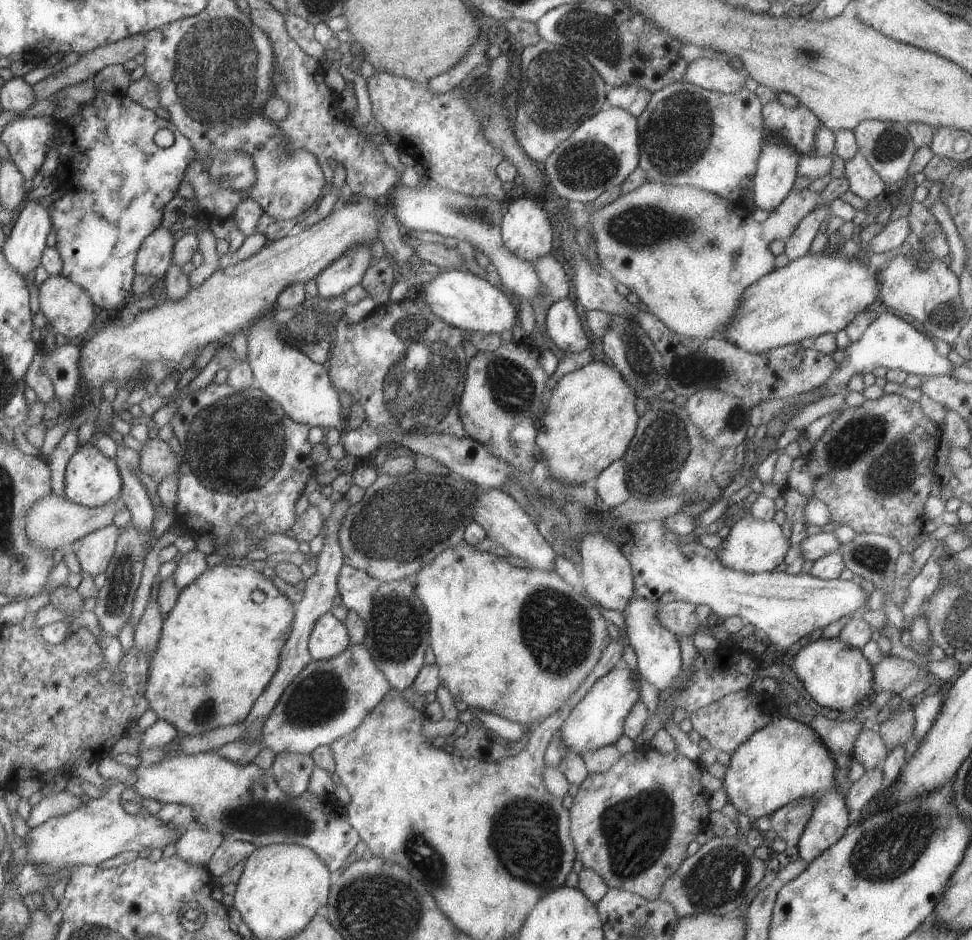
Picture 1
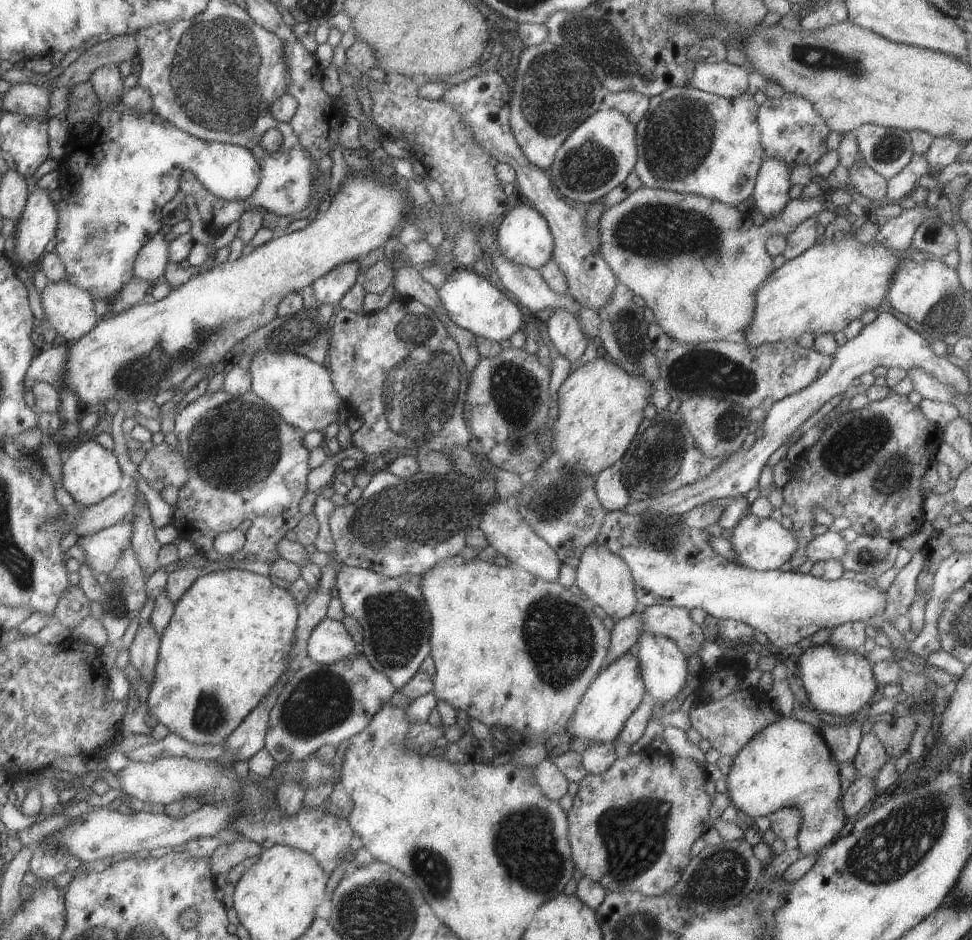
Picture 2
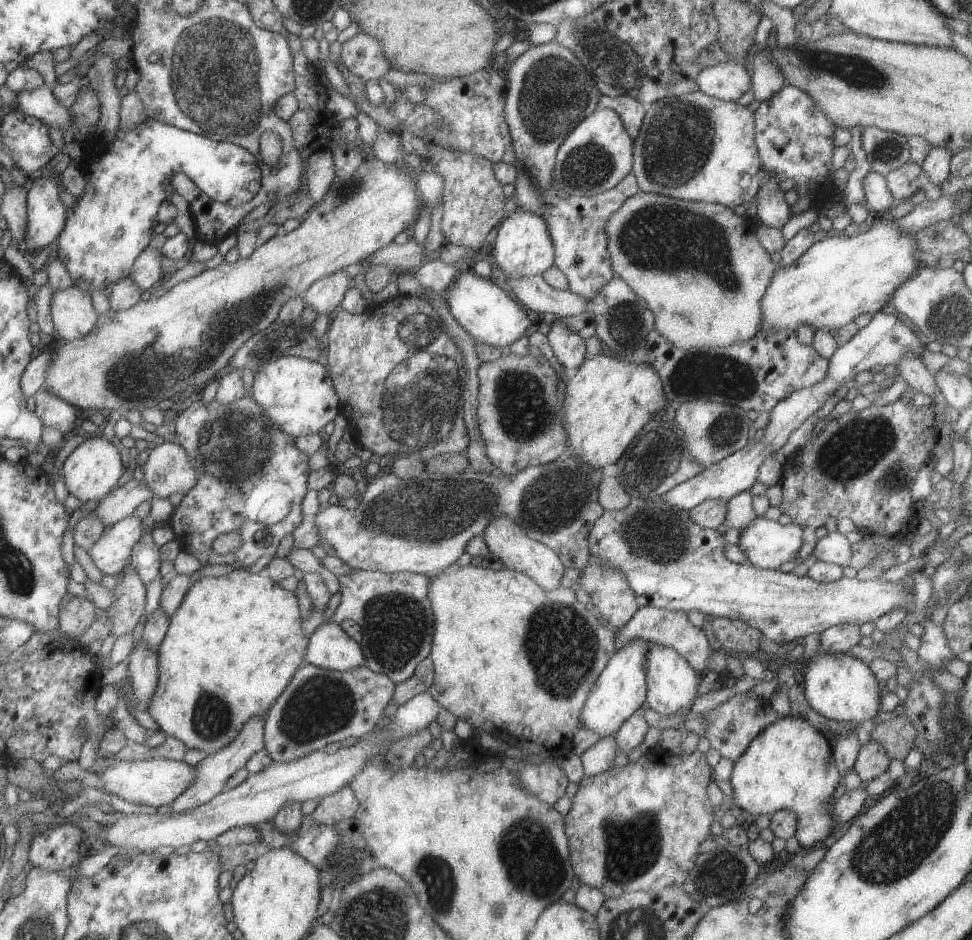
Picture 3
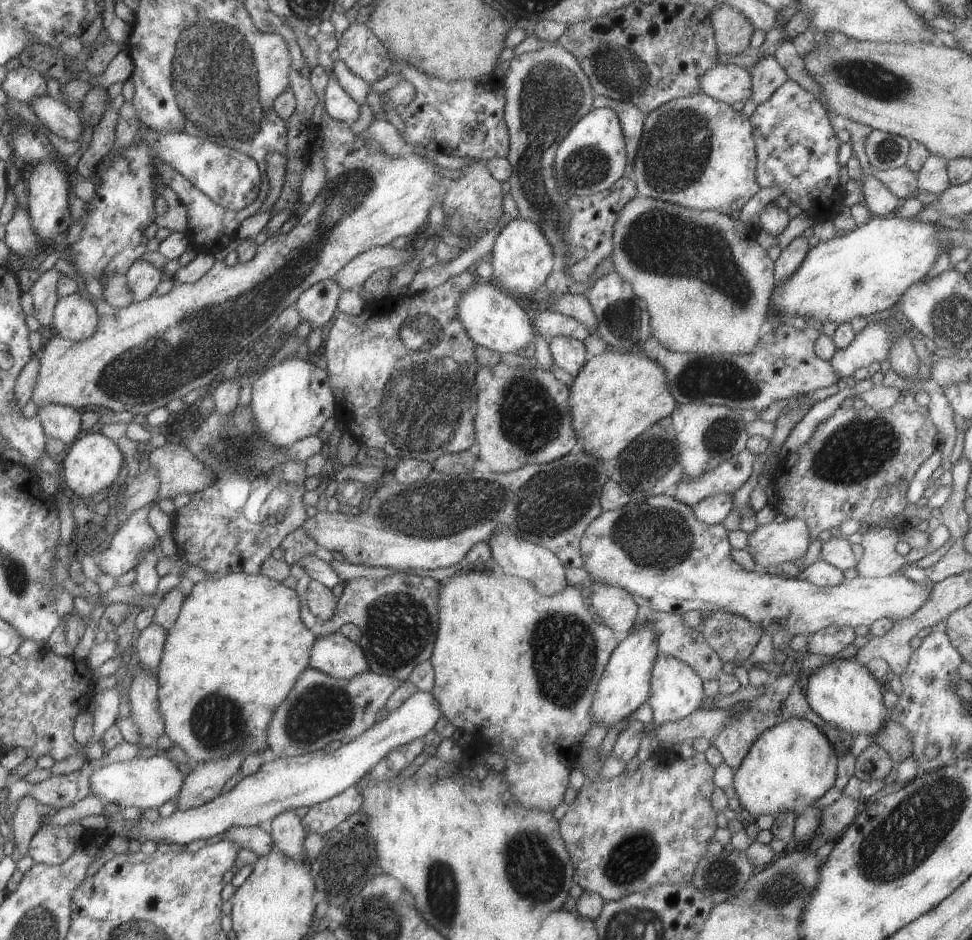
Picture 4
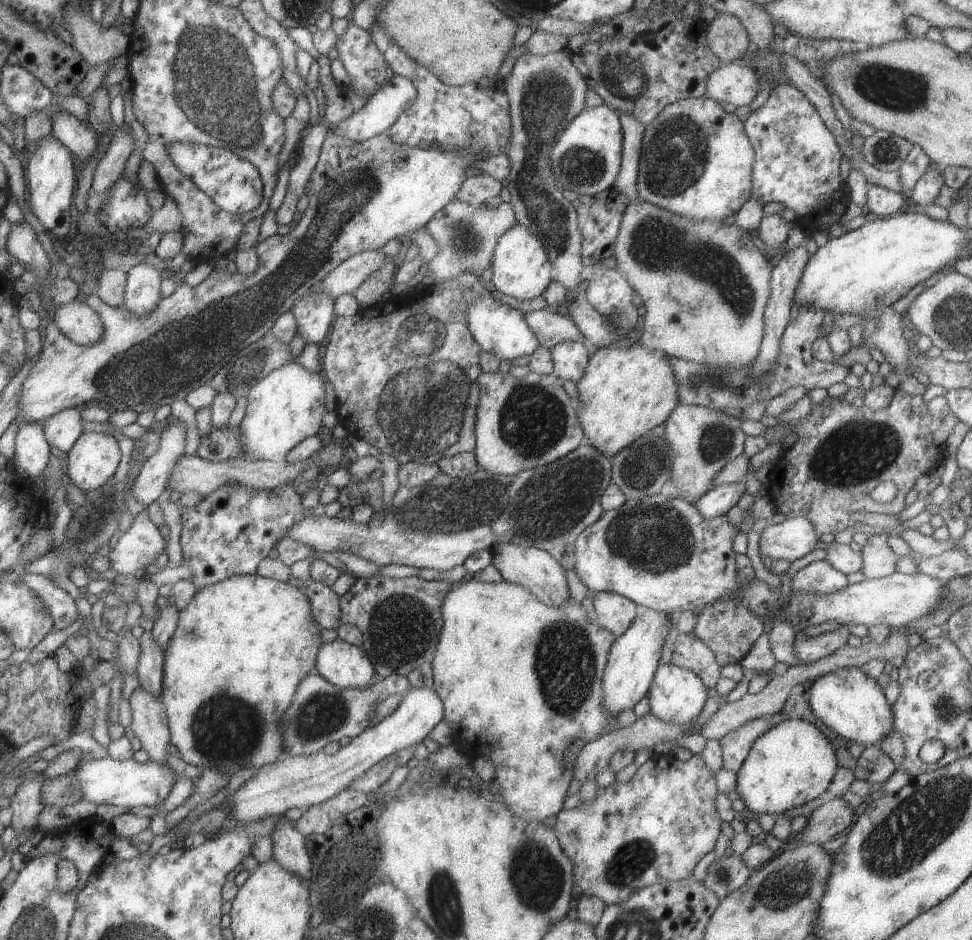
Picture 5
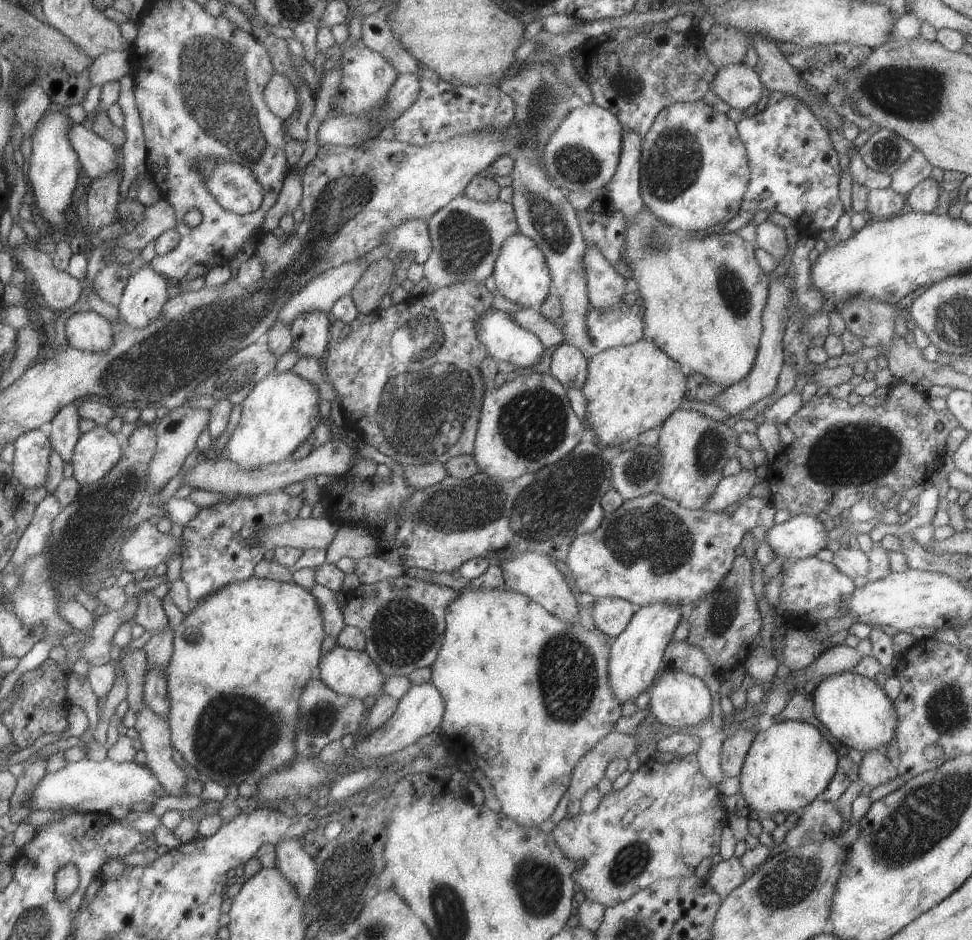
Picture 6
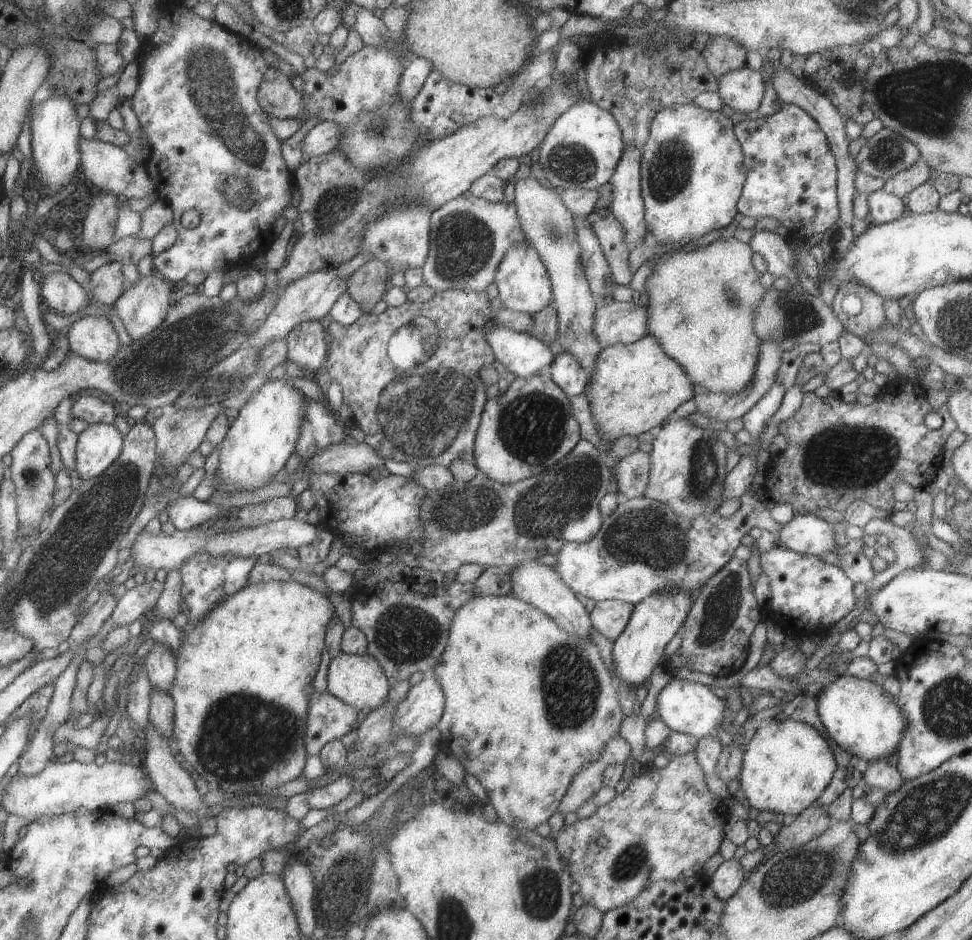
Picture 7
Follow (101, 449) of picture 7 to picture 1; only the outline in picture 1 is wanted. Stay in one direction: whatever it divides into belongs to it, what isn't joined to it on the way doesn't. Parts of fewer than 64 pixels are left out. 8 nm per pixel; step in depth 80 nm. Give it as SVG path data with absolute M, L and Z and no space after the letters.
M91 442L78 448L68 460L64 474L64 496L84 507L100 507L115 501L121 492L120 474L114 459L104 456Z

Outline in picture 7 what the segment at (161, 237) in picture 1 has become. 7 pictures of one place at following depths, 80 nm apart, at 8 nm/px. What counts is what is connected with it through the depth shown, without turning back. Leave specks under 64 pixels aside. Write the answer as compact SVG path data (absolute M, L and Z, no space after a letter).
M155 272L141 275L114 302L120 318L131 340L143 338L165 318L172 287Z

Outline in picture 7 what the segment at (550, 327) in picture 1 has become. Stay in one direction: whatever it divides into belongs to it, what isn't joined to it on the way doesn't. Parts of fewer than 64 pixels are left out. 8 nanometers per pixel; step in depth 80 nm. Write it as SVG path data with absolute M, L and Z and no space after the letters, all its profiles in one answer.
M565 351L553 357L548 375L569 398L584 392L585 385L588 383L585 369L571 353Z

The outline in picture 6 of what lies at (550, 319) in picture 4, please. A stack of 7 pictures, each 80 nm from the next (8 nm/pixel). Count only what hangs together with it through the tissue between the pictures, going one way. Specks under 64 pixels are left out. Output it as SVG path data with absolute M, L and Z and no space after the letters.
M527 307L517 312L511 312L511 318L537 336L544 348L551 348L564 342L564 332L561 324L545 318L537 308Z

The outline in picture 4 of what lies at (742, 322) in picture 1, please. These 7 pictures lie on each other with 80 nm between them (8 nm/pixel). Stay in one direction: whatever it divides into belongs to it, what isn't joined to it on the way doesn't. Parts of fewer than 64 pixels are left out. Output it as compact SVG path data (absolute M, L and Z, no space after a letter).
M895 214L887 217L871 215L866 224L856 226L843 236L819 241L817 245L810 247L804 260L788 279L779 284L774 282L767 310L773 310L781 323L792 316L801 316L804 320L813 319L821 324L827 320L841 324L849 323L854 316L866 317L875 312L887 314L909 285L923 279L936 256L947 252L936 243L934 226L912 218L897 217Z

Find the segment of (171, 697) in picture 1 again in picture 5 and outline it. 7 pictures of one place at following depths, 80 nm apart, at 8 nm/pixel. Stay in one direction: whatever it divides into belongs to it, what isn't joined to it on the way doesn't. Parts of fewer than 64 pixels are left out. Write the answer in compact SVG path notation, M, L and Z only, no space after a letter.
M253 573L230 576L212 585L199 587L190 598L189 603L178 612L174 633L164 648L162 666L160 703L164 706L168 720L169 741L177 748L181 760L197 768L216 768L231 776L243 766L251 767L255 774L260 766L281 758L284 751L281 744L280 716L289 706L297 683L306 674L317 673L315 659L317 651L322 645L320 630L318 624L312 619L308 598L301 589L286 582L260 577Z

